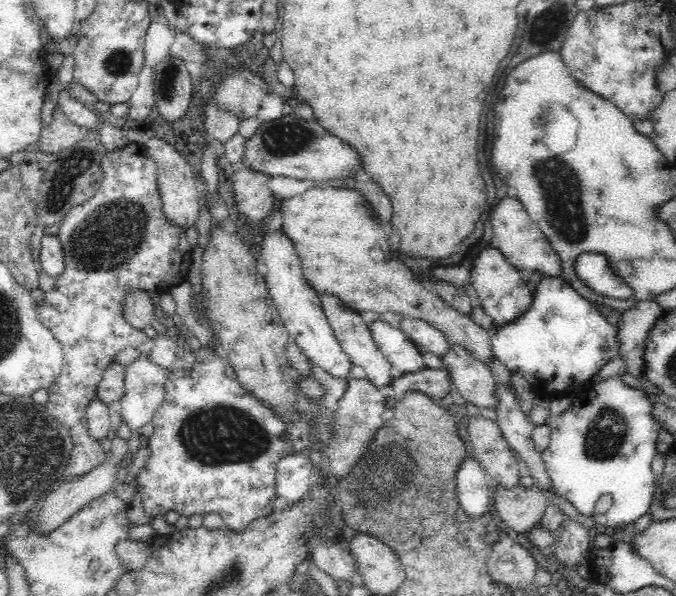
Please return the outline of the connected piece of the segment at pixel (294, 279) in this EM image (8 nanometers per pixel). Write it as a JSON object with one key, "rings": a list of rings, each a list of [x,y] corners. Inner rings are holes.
{"rings":[[[280,230],[267,231],[260,243],[258,255],[267,266],[265,276],[266,287],[275,309],[289,332],[289,338],[300,347],[300,350],[310,359],[312,364],[320,366],[334,378],[347,380],[353,364],[350,357],[344,353],[334,331],[332,330],[324,309],[320,304],[319,294],[308,284],[300,270],[300,260],[291,240]]]}

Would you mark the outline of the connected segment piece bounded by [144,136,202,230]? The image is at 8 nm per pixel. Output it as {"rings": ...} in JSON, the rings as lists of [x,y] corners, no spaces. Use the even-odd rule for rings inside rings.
{"rings":[[[152,136],[144,143],[144,146],[148,149],[150,157],[154,159],[157,168],[157,187],[163,213],[174,226],[187,230],[198,220],[198,213],[202,208],[198,180],[194,178],[194,173],[192,173],[190,165],[184,157],[166,141]]]}

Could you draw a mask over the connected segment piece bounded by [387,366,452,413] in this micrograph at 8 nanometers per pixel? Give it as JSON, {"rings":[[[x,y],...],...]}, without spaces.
{"rings":[[[425,366],[418,372],[406,372],[401,377],[392,379],[390,386],[394,395],[387,401],[388,413],[392,412],[395,402],[401,400],[408,391],[421,392],[430,399],[444,399],[449,395],[452,381],[446,367],[433,369]]]}

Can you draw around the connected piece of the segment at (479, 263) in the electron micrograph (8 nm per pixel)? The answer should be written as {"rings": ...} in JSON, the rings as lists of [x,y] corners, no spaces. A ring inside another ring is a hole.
{"rings":[[[496,245],[487,246],[475,258],[472,272],[470,272],[470,284],[478,294],[480,306],[488,316],[492,317],[493,324],[502,327],[528,310],[532,304],[532,286],[528,281],[518,275],[506,257],[496,248]]]}

